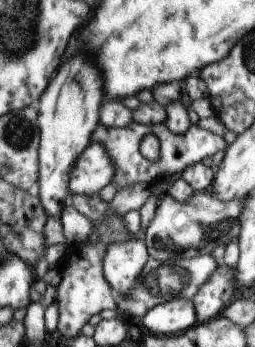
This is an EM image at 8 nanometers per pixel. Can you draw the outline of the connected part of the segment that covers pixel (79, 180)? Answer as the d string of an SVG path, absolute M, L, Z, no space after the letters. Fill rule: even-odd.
M90 143L76 157L67 182L67 192L72 195L96 195L111 182L111 160L100 143Z

